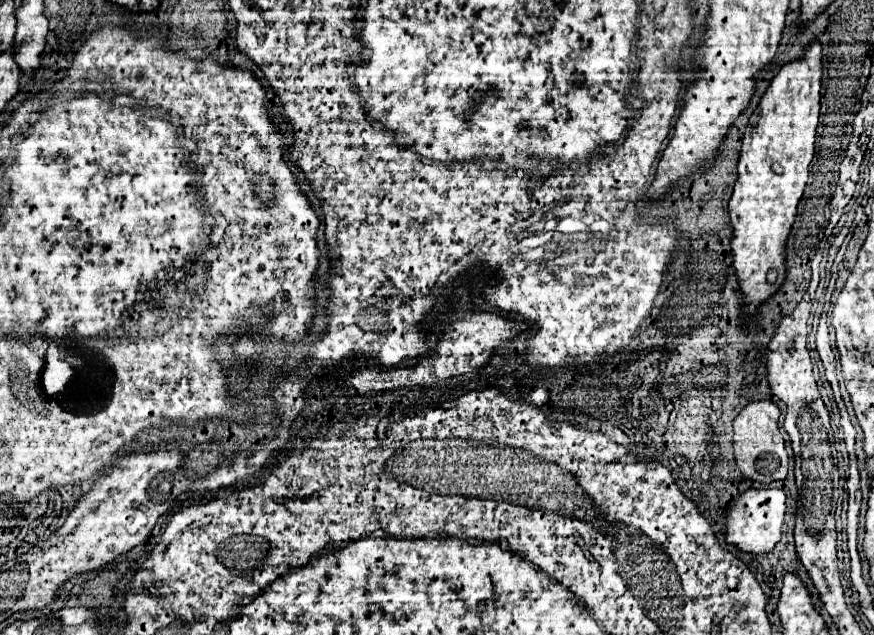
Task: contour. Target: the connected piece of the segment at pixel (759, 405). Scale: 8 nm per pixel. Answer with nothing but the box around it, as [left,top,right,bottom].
[733,400,789,484]

